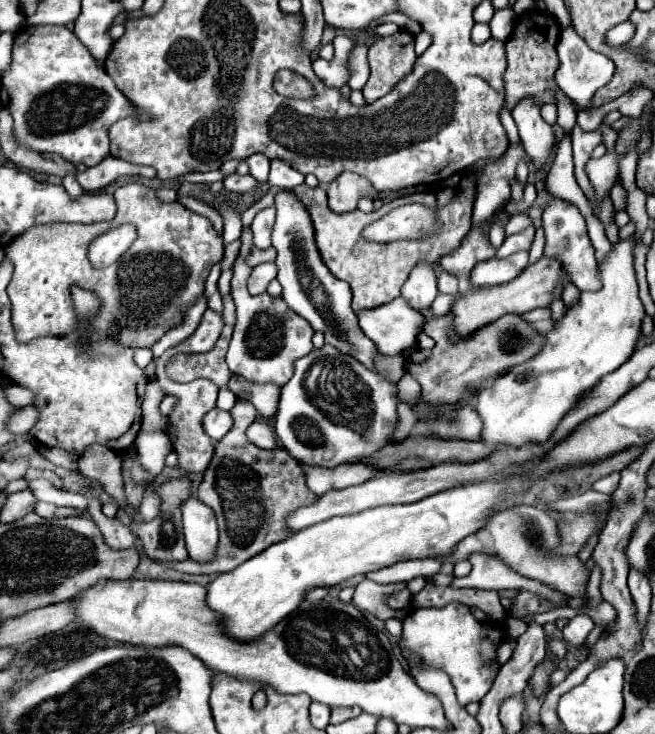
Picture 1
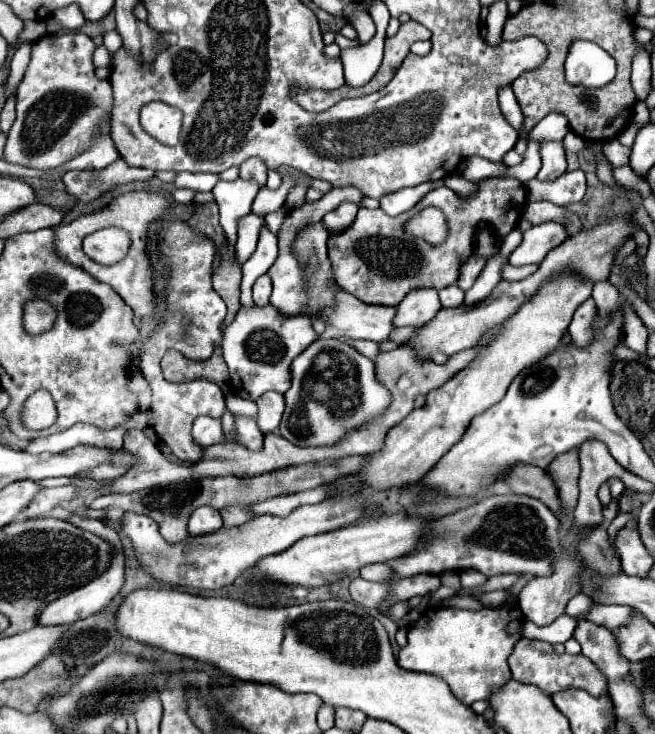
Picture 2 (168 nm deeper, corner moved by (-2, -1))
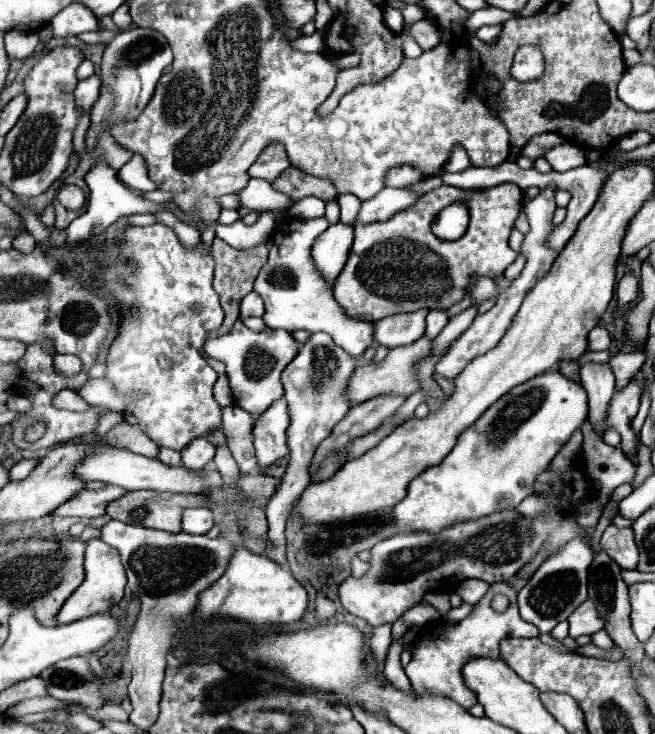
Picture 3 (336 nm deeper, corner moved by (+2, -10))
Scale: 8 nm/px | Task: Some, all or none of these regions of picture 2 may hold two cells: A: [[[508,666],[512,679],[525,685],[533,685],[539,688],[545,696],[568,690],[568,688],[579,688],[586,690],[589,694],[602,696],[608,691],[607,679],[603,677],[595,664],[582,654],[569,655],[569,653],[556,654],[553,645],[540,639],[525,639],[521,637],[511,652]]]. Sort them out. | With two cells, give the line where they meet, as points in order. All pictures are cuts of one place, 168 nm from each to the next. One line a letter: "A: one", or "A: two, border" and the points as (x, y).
A: one

